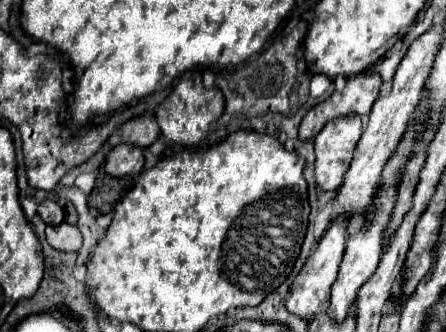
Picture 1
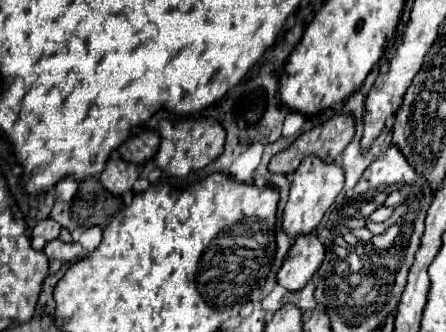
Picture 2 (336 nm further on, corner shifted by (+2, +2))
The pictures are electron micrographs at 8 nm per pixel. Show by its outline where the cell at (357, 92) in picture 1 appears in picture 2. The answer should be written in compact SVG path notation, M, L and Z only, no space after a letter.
M334 114L324 124L304 132L298 136L286 150L278 152L270 160L270 172L282 172L290 174L298 168L304 156L316 154L328 162L338 158L342 150L348 146L348 142L354 138L356 126L354 126L354 114Z

